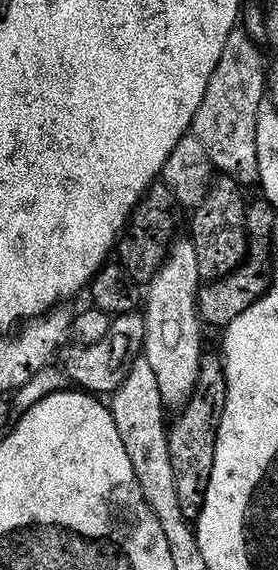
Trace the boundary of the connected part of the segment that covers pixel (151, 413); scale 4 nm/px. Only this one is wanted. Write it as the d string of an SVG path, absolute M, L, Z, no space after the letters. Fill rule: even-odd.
M144 355L136 356L131 361L123 385L112 396L109 406L127 451L134 458L142 459L141 463L146 473L143 483L149 487L147 491L153 503L171 501L171 497L177 496L177 486L176 475L171 465L167 421L165 423L167 404L162 399L159 382L153 373L152 366Z

